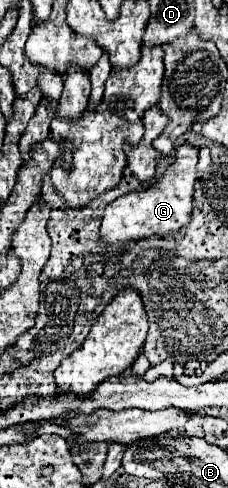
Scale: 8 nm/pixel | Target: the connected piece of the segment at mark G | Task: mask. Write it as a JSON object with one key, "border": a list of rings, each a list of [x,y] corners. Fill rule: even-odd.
{"border":[[[183,144],[175,152],[175,162],[169,166],[169,170],[163,174],[161,180],[157,180],[151,188],[143,192],[131,192],[127,196],[117,198],[105,208],[103,224],[101,224],[101,240],[105,248],[113,254],[123,254],[125,246],[131,242],[139,242],[145,238],[153,236],[165,236],[165,234],[175,234],[181,228],[185,228],[191,222],[191,210],[193,210],[193,184],[195,184],[195,166],[197,166],[197,148],[191,144]]]}

